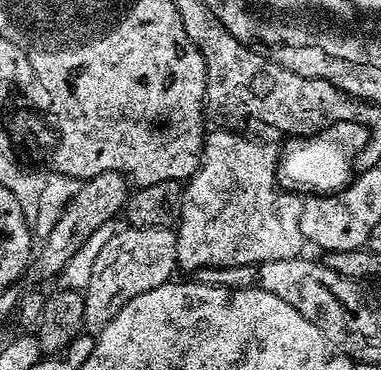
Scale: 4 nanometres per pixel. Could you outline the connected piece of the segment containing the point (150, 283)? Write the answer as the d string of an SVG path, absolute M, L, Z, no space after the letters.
M123 227L100 250L92 265L92 278L88 278L84 295L84 318L91 333L102 331L118 311L132 298L167 283L178 268L176 242L178 233L174 228L132 228Z

